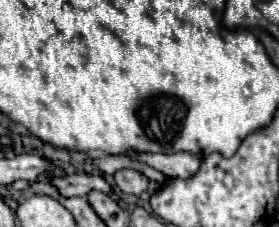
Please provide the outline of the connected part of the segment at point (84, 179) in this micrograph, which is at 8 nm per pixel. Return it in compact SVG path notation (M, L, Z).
M64 175L64 179L50 179L50 183L58 189L58 193L62 197L78 197L78 195L86 195L92 189L104 191L110 195L110 185L104 181L104 177L100 175Z

